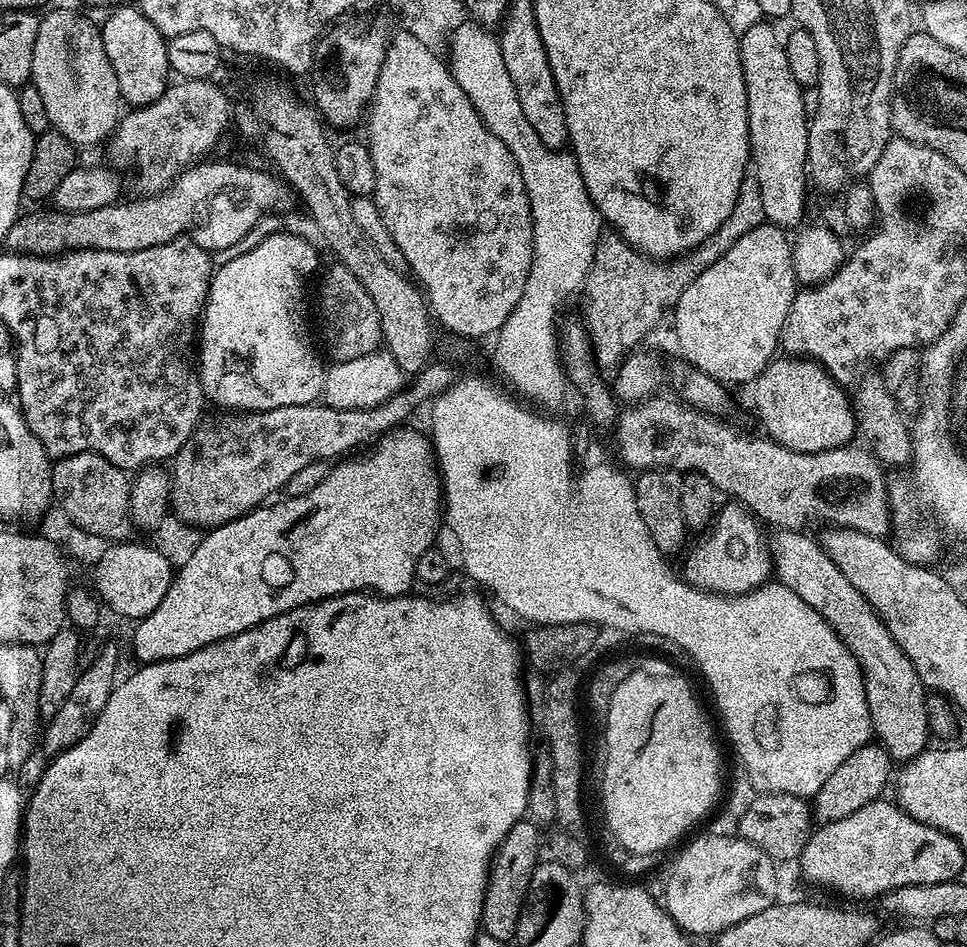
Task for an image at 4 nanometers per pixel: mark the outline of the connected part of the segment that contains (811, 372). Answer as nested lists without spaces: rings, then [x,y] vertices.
[[[780,356],[776,359],[773,359],[771,363],[768,364],[766,370],[759,376],[756,381],[753,381],[752,384],[752,396],[754,398],[754,406],[758,414],[759,420],[764,424],[763,431],[769,439],[772,439],[778,442],[782,446],[786,446],[787,449],[790,449],[791,452],[796,453],[820,453],[822,450],[836,449],[840,447],[845,447],[849,445],[853,440],[852,436],[855,437],[857,433],[856,427],[856,415],[855,407],[853,406],[851,397],[848,396],[847,392],[820,364],[817,364],[815,360],[809,360],[805,357],[789,357],[789,356]]]

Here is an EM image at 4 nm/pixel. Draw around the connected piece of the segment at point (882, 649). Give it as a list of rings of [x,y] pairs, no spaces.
[[[777,531],[776,537],[771,537],[770,551],[772,553],[772,566],[774,576],[784,587],[794,590],[798,598],[802,598],[838,634],[844,645],[854,654],[858,666],[864,675],[864,689],[867,694],[867,706],[871,714],[872,729],[875,737],[879,740],[881,747],[888,751],[889,756],[896,762],[907,762],[913,760],[918,754],[922,754],[929,747],[930,731],[928,727],[928,712],[926,689],[920,680],[918,671],[910,658],[899,648],[898,642],[891,637],[890,630],[880,620],[876,609],[858,589],[847,580],[846,574],[830,562],[830,558],[824,552],[824,545],[819,539],[811,540],[807,531],[786,532]]]

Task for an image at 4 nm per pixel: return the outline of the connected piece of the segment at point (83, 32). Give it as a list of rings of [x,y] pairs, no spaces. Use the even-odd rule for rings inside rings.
[[[68,8],[45,13],[40,19],[31,70],[31,83],[45,103],[51,129],[75,147],[99,145],[115,131],[122,114],[122,101],[97,25]]]

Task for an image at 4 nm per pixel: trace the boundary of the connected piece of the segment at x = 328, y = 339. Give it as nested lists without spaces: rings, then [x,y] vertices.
[[[333,263],[333,268],[323,269],[320,289],[316,292],[316,304],[320,307],[320,336],[328,347],[333,361],[353,360],[377,351],[384,335],[380,325],[380,315],[362,282],[350,274],[343,264]]]

